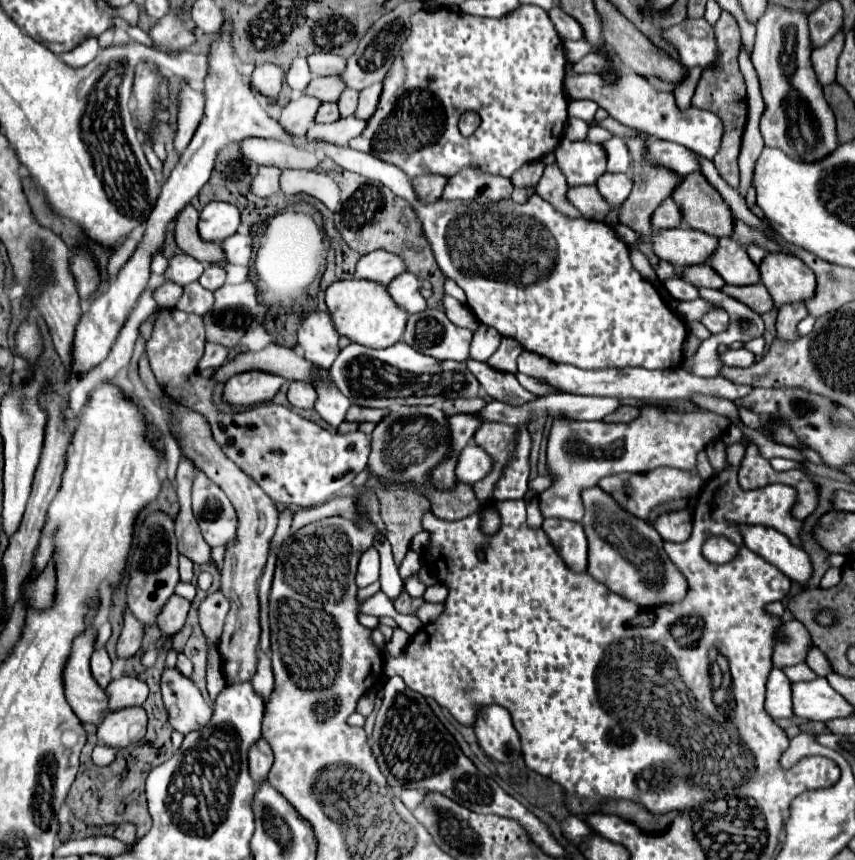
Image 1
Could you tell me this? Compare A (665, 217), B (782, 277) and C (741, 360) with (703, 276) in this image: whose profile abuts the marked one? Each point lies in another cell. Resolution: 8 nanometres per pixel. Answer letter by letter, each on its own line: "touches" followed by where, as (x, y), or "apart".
A: apart
B: apart
C: apart

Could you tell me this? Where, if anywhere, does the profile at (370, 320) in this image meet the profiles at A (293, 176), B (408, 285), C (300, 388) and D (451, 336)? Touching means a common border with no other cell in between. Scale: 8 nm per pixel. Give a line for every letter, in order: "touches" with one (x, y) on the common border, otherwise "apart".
A: apart
B: touches (395, 300)
C: apart
D: touches (405, 326)

